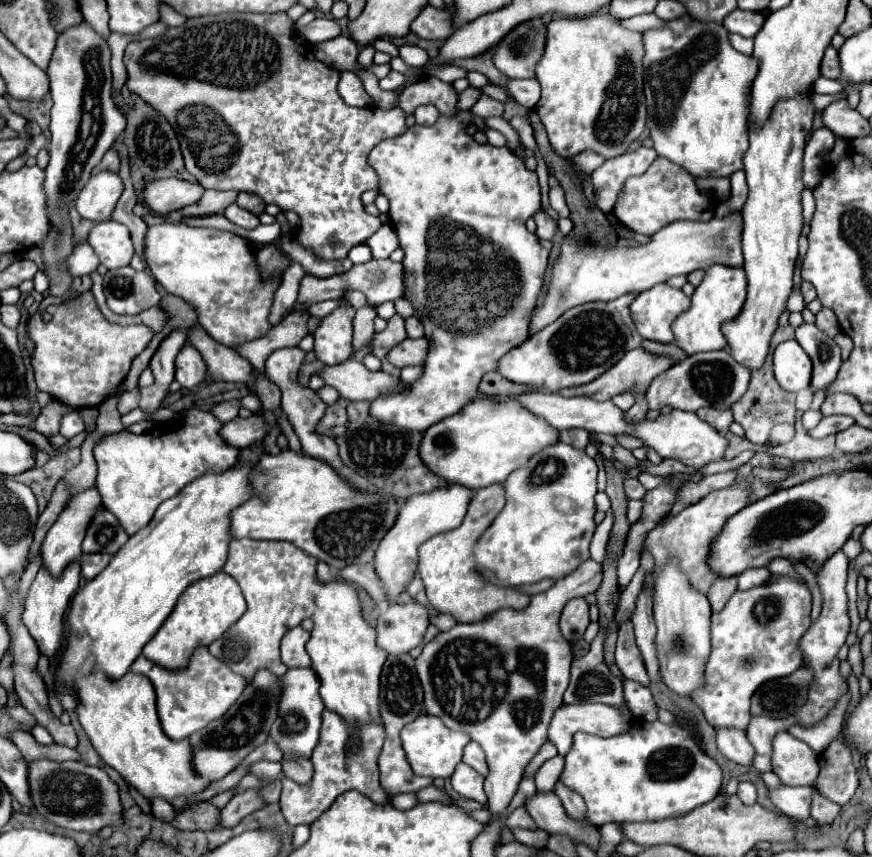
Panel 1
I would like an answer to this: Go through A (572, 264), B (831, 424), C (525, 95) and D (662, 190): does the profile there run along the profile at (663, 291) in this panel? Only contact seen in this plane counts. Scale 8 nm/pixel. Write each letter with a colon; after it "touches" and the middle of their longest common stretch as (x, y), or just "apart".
A: touches (651, 286)
B: apart
C: apart
D: apart

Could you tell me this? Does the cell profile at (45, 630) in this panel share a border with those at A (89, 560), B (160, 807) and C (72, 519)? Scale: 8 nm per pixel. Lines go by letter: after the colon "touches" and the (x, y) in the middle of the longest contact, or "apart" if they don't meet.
A: touches (80, 568)
B: apart
C: touches (61, 572)

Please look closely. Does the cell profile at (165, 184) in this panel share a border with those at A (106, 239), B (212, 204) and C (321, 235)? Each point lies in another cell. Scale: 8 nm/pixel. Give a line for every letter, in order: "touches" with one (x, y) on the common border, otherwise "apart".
A: apart
B: touches (189, 204)
C: touches (200, 185)

